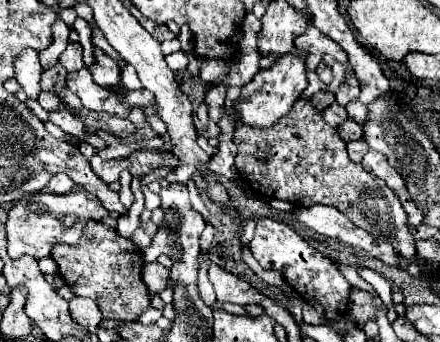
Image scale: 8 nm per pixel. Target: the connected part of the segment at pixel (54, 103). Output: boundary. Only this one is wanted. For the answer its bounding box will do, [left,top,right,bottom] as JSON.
[37,92,67,112]

